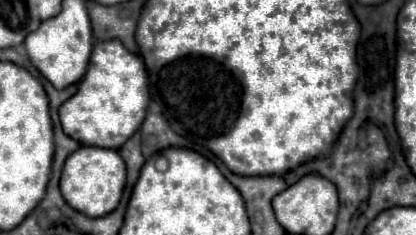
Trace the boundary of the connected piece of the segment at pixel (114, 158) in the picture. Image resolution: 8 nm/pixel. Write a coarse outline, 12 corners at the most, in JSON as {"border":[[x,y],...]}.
{"border":[[80,146],[60,190],[74,210],[110,214],[126,186],[116,150]]}

